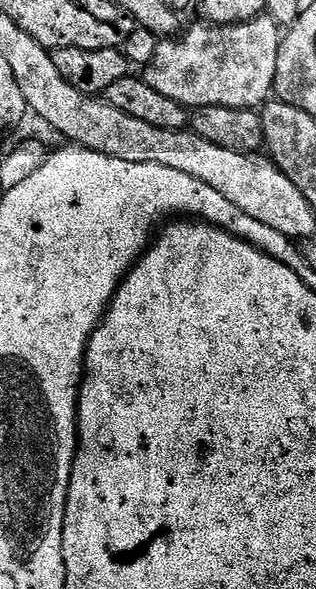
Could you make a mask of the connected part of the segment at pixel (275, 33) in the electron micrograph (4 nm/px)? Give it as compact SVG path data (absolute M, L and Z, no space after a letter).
M269 16L252 18L248 22L240 22L237 26L203 25L192 26L189 30L187 27L175 40L165 41L162 52L156 53L154 58L143 67L144 82L150 84L154 92L162 92L162 96L170 96L170 100L178 100L178 104L189 108L221 106L256 110L263 107L269 101L276 84L282 27Z

